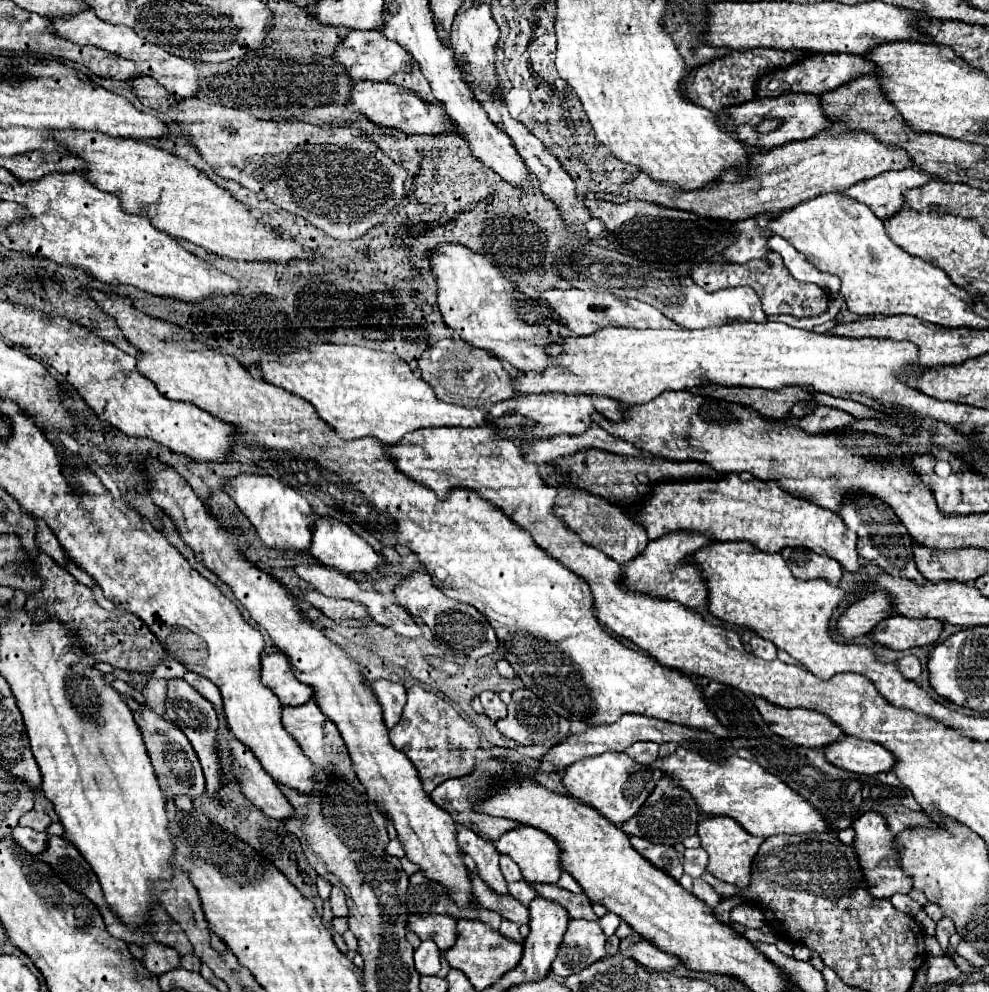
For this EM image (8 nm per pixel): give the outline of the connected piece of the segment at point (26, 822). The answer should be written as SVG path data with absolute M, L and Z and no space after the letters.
M30 810L26 812L20 822L20 826L28 826L28 828L34 828L38 832L46 832L46 828L50 826L50 818L44 814L44 812L36 812L36 810Z

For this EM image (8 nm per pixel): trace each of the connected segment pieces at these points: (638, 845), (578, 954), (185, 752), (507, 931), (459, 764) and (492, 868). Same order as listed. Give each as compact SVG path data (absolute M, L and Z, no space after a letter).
M630 836L630 842L632 842L634 850L640 856L644 856L650 864L664 870L674 880L680 880L680 876L682 876L682 854L674 846L652 844L650 840L644 840L644 838L638 838L638 836Z
M572 920L560 944L560 952L552 962L552 972L570 976L584 970L588 964L606 958L606 940L607 936L596 920Z
M140 704L140 708L134 712L134 718L144 736L144 744L150 754L150 760L164 796L168 800L176 800L176 796L188 796L192 800L200 798L204 794L204 774L198 762L198 756L190 740L184 736L184 732L170 720L160 718L150 706L144 706L144 704Z
M502 918L500 932L502 932L506 938L510 938L510 940L518 940L518 942L522 942L522 936L520 936L520 932L518 932L518 924L514 924L514 922L506 920L506 918Z
M408 688L408 702L402 718L390 728L388 734L390 742L404 752L418 770L424 792L432 792L444 780L466 776L476 766L476 750L480 748L478 730L458 714L448 698L424 688Z
M456 824L456 840L458 840L458 848L472 856L472 860L476 862L476 868L478 868L478 874L480 878L492 886L494 892L500 892L500 894L508 894L508 888L506 888L506 880L500 872L500 866L498 866L498 850L494 848L492 842L480 838L474 830L466 828L464 824Z

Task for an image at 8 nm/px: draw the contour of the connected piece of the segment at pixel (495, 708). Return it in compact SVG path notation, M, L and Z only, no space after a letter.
M486 690L486 692L480 694L480 700L482 700L482 706L484 706L484 710L486 710L486 716L492 718L494 722L506 716L506 704L498 698L496 692Z

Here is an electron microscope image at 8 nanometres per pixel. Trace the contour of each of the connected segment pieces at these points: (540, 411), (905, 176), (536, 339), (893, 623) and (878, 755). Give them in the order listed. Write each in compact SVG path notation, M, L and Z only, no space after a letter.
M516 394L510 400L504 400L500 404L494 404L490 410L490 416L506 416L506 414L522 414L528 416L528 420L536 422L536 428L540 428L542 436L556 436L556 434L582 434L590 430L592 416L596 414L594 398L590 396L564 396L564 394Z
M908 168L900 172L884 172L872 180L864 180L848 188L846 192L854 200L862 200L864 204L868 204L878 218L888 220L906 206L906 190L924 186L930 180L930 174L916 168Z
M440 244L432 252L432 270L438 278L438 308L448 328L464 342L494 354L520 372L546 370L548 344L564 340L564 324L552 308L518 292L482 254L460 244Z
M892 614L882 620L870 634L878 644L892 650L908 650L914 646L934 644L942 632L942 622L932 618L908 618L902 614Z
M852 736L832 742L830 748L824 748L824 752L828 756L828 762L856 774L888 772L894 768L892 764L896 764L894 754L882 748L882 744Z

